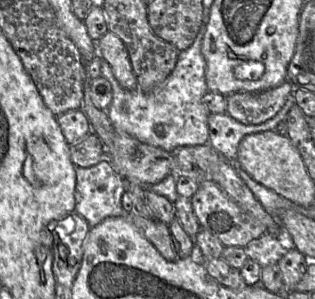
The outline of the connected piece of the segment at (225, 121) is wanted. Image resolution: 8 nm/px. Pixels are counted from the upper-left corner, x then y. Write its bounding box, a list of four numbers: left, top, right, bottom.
[208,94,296,165]

